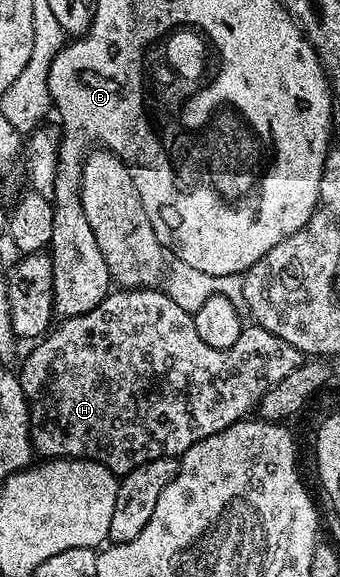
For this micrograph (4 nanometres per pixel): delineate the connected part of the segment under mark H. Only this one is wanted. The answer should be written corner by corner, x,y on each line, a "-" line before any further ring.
141,288
138,290
113,289
113,294
101,297
90,312
82,312
65,317
64,323
53,325
43,338
35,343
36,346
28,354
24,367
19,367
18,377
22,384
22,392
28,401
28,427
32,437
35,453
48,458
88,458
92,462
110,468
113,474
123,476
130,473
138,464
146,464
150,460
159,458
176,458
191,448
198,440
206,440
206,436
214,436
236,422
247,419
253,413
254,407
260,402
268,390
278,385
280,380
286,379
290,373
298,369
306,361
305,355
298,348
286,344
274,332
266,332
266,328
255,324
248,324
241,329
238,340
230,344
230,348
210,348
198,336
194,328
192,315
188,314
170,296
160,288

